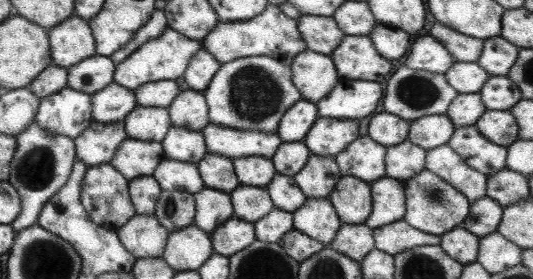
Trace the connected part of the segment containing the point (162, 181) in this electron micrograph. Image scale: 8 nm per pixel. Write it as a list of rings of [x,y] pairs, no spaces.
[[[164,159],[154,168],[151,176],[161,190],[180,190],[195,194],[204,188],[198,168],[193,163]]]

